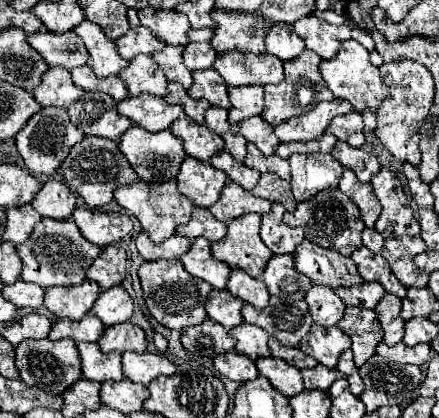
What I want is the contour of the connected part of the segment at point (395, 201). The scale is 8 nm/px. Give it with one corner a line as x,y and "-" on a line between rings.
381,169
373,179
373,193
379,199
383,211
375,223
375,229
383,237
399,237
399,235
417,235
419,223
409,207
407,195
403,193
401,181
389,171

